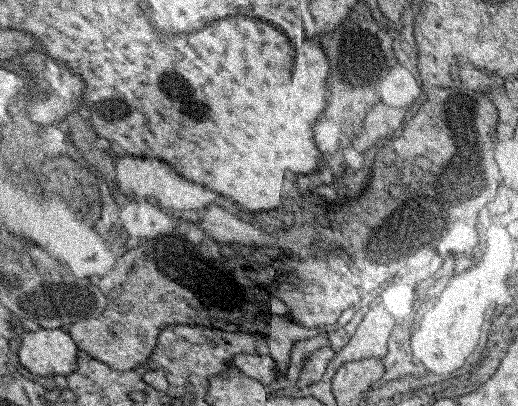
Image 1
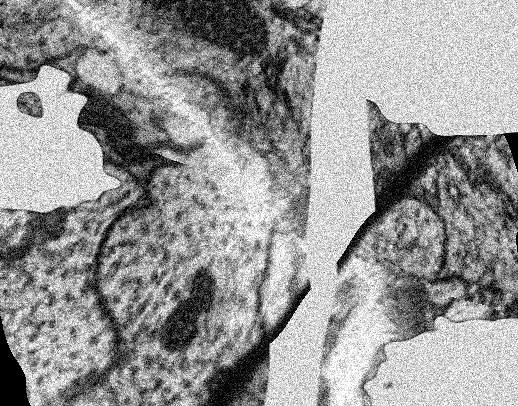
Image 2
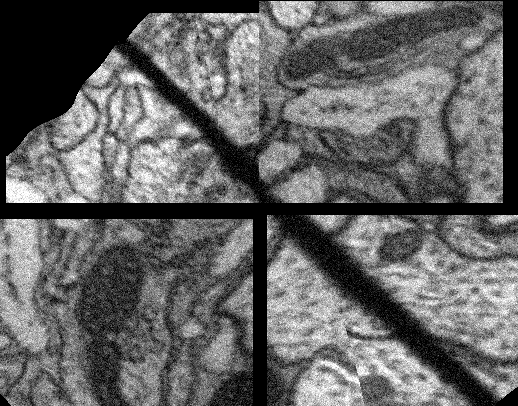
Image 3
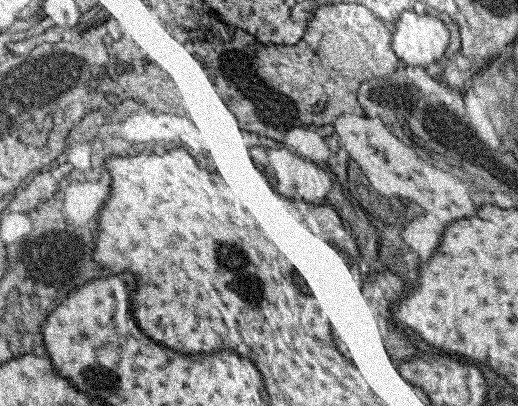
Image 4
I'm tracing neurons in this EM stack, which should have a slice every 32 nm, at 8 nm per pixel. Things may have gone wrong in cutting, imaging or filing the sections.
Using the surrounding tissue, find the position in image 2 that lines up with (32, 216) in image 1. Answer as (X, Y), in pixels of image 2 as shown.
(343, 393)

